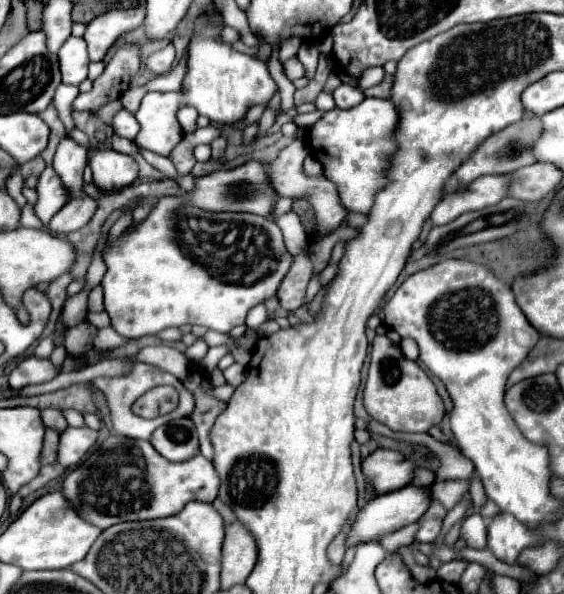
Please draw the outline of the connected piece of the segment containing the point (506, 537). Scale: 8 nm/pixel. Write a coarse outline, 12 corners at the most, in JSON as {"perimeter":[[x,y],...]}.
{"perimeter":[[496,514],[488,526],[488,548],[514,562],[520,550],[544,542],[512,514]]}

